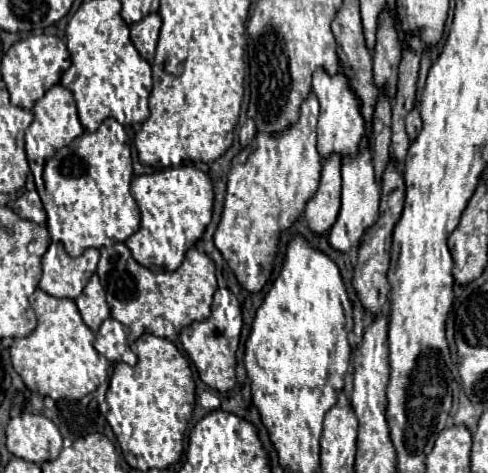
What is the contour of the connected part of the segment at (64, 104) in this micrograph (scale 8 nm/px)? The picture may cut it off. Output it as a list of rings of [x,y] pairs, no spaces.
[[[63,85],[51,87],[33,107],[33,123],[29,125],[25,133],[25,151],[27,151],[27,161],[33,171],[33,175],[43,173],[45,161],[49,161],[59,149],[67,147],[73,139],[81,137],[85,133],[79,117],[77,117],[77,107],[75,99],[69,89],[63,89]]]

